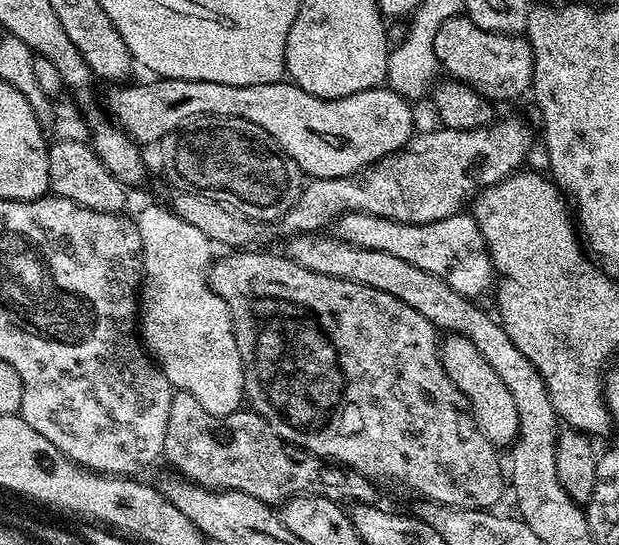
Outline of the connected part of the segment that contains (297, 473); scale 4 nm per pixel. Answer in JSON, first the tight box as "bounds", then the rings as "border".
{"bounds":[162,390,375,504],"border":[[[175,390],[172,396],[172,408],[168,408],[168,432],[164,432],[164,448],[162,458],[171,466],[171,471],[181,477],[189,478],[196,486],[206,486],[210,490],[239,490],[248,496],[256,496],[256,500],[271,504],[281,504],[290,498],[320,494],[338,500],[341,499],[342,485],[350,485],[350,502],[354,504],[370,504],[375,501],[375,483],[362,474],[347,473],[345,469],[317,458],[299,446],[285,442],[254,410],[243,408],[228,416],[212,416],[212,412],[204,412],[200,408],[200,400],[183,390]]]}

